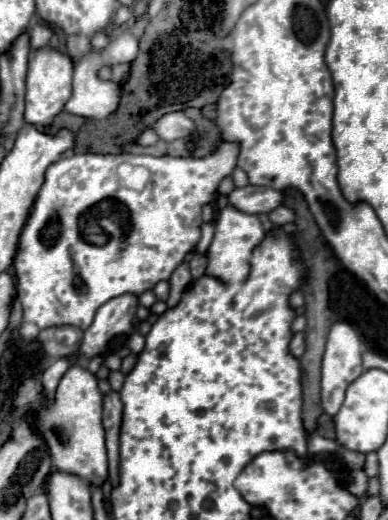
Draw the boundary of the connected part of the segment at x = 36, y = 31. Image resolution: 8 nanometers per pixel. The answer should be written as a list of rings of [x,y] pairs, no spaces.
[[[37,23],[29,29],[29,45],[33,51],[45,47],[49,39],[51,39],[51,27],[47,23]]]

